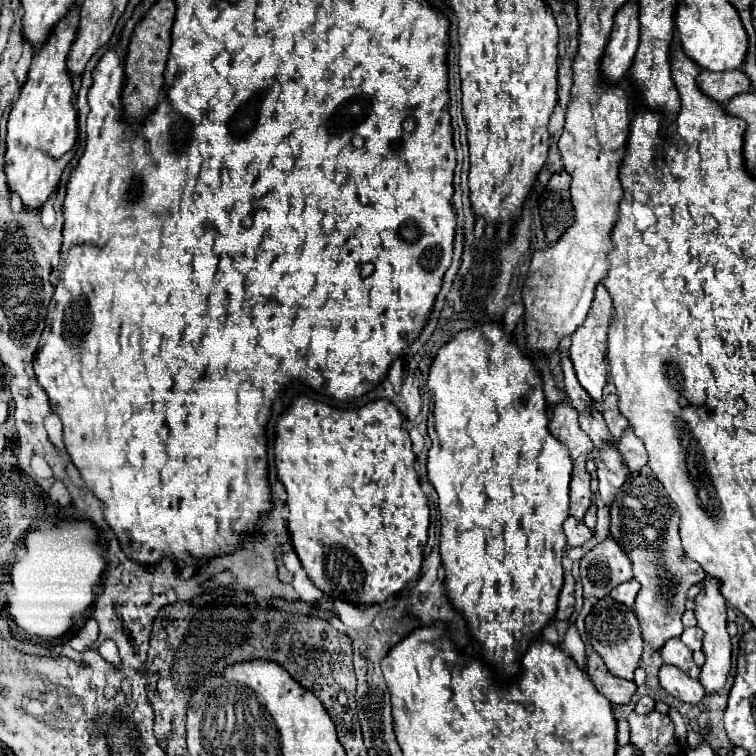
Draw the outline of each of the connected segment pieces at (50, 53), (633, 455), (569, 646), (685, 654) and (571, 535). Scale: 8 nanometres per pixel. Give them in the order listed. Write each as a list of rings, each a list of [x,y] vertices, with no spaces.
[[[74,7],[52,31],[48,41],[34,55],[28,79],[20,91],[20,99],[8,115],[6,135],[6,179],[8,189],[18,193],[26,209],[40,209],[56,189],[64,167],[74,155],[78,137],[76,107],[72,79],[66,69],[66,57],[78,31],[78,7]]]
[[[628,427],[628,429],[622,433],[622,437],[620,437],[620,441],[618,441],[616,445],[618,445],[620,453],[624,455],[628,467],[630,467],[634,473],[638,473],[638,471],[648,463],[646,447],[644,447],[642,439],[634,435],[634,429],[632,429],[632,427]]]
[[[574,625],[568,629],[561,648],[576,661],[576,665],[578,665],[582,671],[586,671],[586,647],[577,627],[574,627]]]
[[[670,639],[664,647],[662,647],[662,659],[664,663],[676,665],[678,669],[682,669],[684,673],[688,673],[690,677],[698,677],[700,675],[700,667],[694,663],[692,659],[692,651],[680,641],[680,639]]]
[[[572,517],[566,519],[564,531],[566,531],[566,537],[568,537],[568,547],[580,547],[592,537],[590,529],[584,523],[580,523],[580,521],[572,519]]]

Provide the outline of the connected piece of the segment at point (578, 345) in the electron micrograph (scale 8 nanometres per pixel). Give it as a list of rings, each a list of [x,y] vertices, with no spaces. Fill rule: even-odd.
[[[600,283],[596,287],[596,297],[594,303],[586,315],[586,321],[576,329],[576,333],[570,337],[570,359],[574,363],[576,375],[580,385],[588,391],[592,401],[602,399],[602,389],[606,385],[606,363],[604,363],[604,353],[606,353],[606,333],[608,333],[608,323],[612,321],[612,299],[606,291],[606,287]]]

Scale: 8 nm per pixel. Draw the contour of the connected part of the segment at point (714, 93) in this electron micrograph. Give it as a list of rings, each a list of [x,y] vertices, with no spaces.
[[[702,69],[696,81],[698,81],[700,91],[704,91],[704,95],[718,101],[720,105],[728,103],[734,95],[752,91],[750,79],[740,69],[730,69],[722,73],[712,73],[712,71]]]

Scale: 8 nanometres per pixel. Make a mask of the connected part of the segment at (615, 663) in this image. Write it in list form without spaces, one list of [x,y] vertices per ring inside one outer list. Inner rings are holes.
[[[604,597],[592,607],[590,615],[586,617],[586,633],[592,649],[604,659],[612,675],[632,681],[644,645],[634,611],[630,607],[624,607],[622,603],[616,603],[612,597]]]

